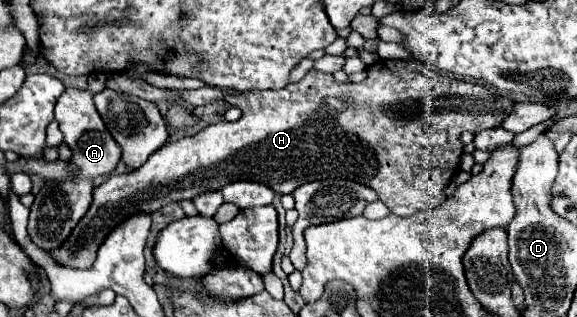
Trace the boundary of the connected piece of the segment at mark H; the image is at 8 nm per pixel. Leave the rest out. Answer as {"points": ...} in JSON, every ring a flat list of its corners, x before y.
{"points":[[379,59,377,63,373,63,371,67,367,67,367,79,361,81,361,83,337,83,333,79,333,75,325,75,325,73,319,73,315,69,311,69,299,83,293,83,293,85,287,85,285,89,279,89,279,91,245,91,245,93,239,93,239,95,230,95,228,93,222,93,217,89,209,89,209,87,203,87,199,89,177,91,177,89,157,89,145,81,137,81,137,79,129,79,125,73,119,73,115,75,113,79,107,81,107,87,117,91,117,93,127,93,127,95,135,95,135,97,141,97,141,99,147,99,151,103,157,103,161,99,165,101,173,101,174,98,177,100,184,100,193,106,201,106,212,103,214,100,223,100,227,104,233,107,239,107,243,111,241,119,235,121,235,123,219,123,219,125,209,125,205,131,199,131,197,135,191,135,191,137,183,137,175,143,167,143,163,145,161,149,157,149,157,153,153,153,145,165,141,165,139,169,135,171,129,171,125,175,111,175,105,183,101,183,99,187,95,187,95,193,93,193,93,203,89,207,89,211,81,217,81,221,77,223,77,227,71,231,71,235,63,241,61,247,57,249,51,249,49,255,55,259,55,263,63,265,63,267,71,267,71,269,89,269,97,257,97,249,99,245,105,241,105,237,109,235,109,231,113,231,119,223,123,223,125,219,129,219,133,213,139,215,139,213,155,213,159,211,163,205,169,205,169,203,177,203,177,201,185,201,185,199,195,199,197,195,201,193,209,193,209,191,219,191,223,189,227,183,231,181,255,181,255,183,263,183,263,185,269,185,273,191,277,193,293,193,299,185,303,183,309,183,309,181,317,181,317,179,327,179,327,177,341,177,341,179,351,179,351,181,357,181,361,185,367,185,371,187,379,199,391,209,393,215,399,215,399,217,409,217,413,213,419,213,419,211,425,211,425,209,433,209,437,205,441,205,447,197,443,195,443,189,445,185,451,181,451,177,457,173,459,169,459,153,463,151,463,145,459,143,459,135,463,131,471,131,471,133,477,133,477,131,483,131,483,129,493,129,497,127,505,117,507,113,511,111,511,101,507,97,501,97,501,95,495,95,491,91,475,91,475,83,467,83,467,81,457,81,457,79,451,79,451,77,443,77,439,75,433,67,425,65,423,61,383,61]]}

